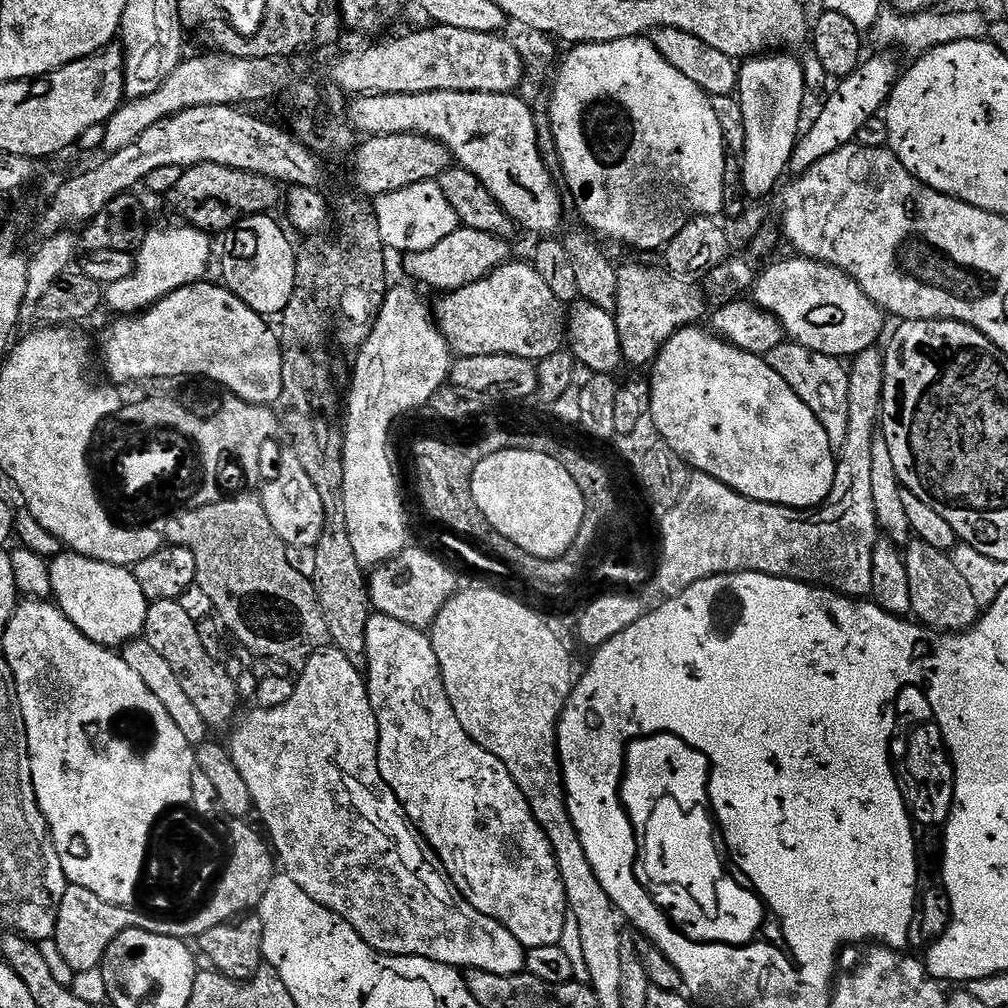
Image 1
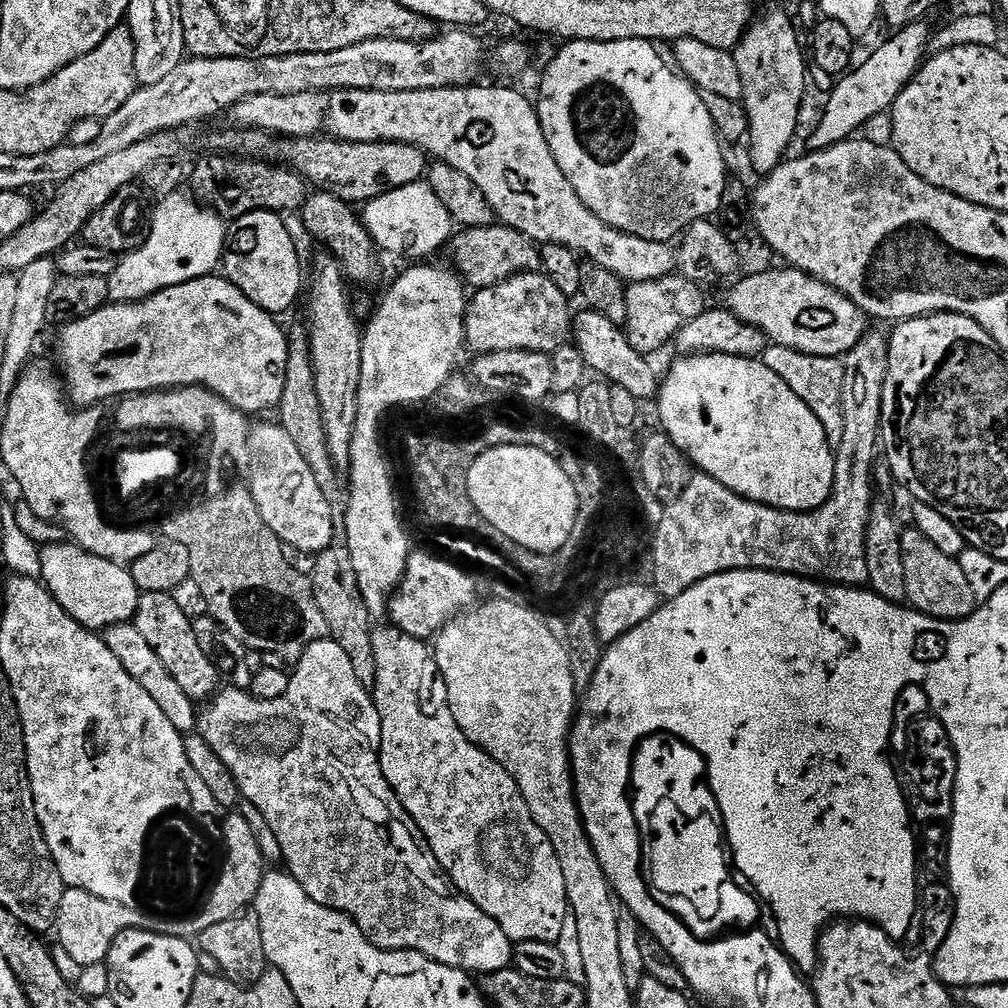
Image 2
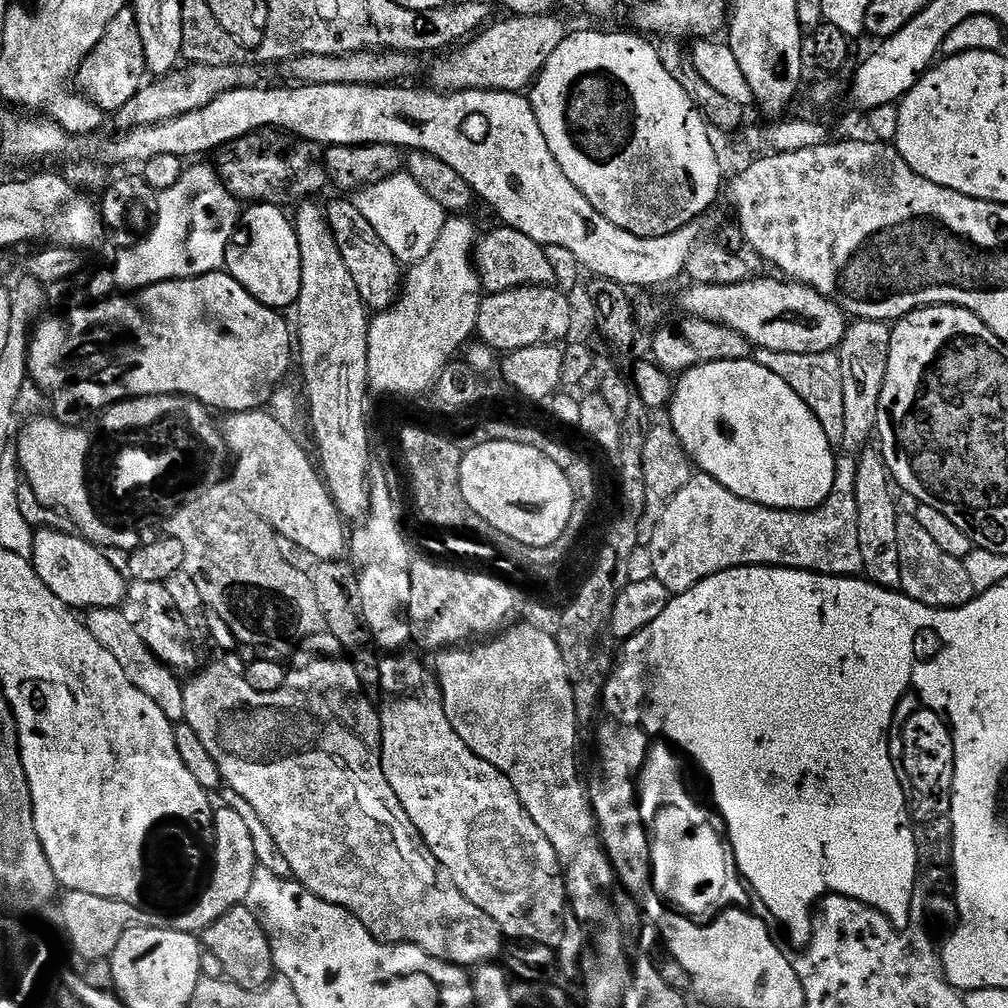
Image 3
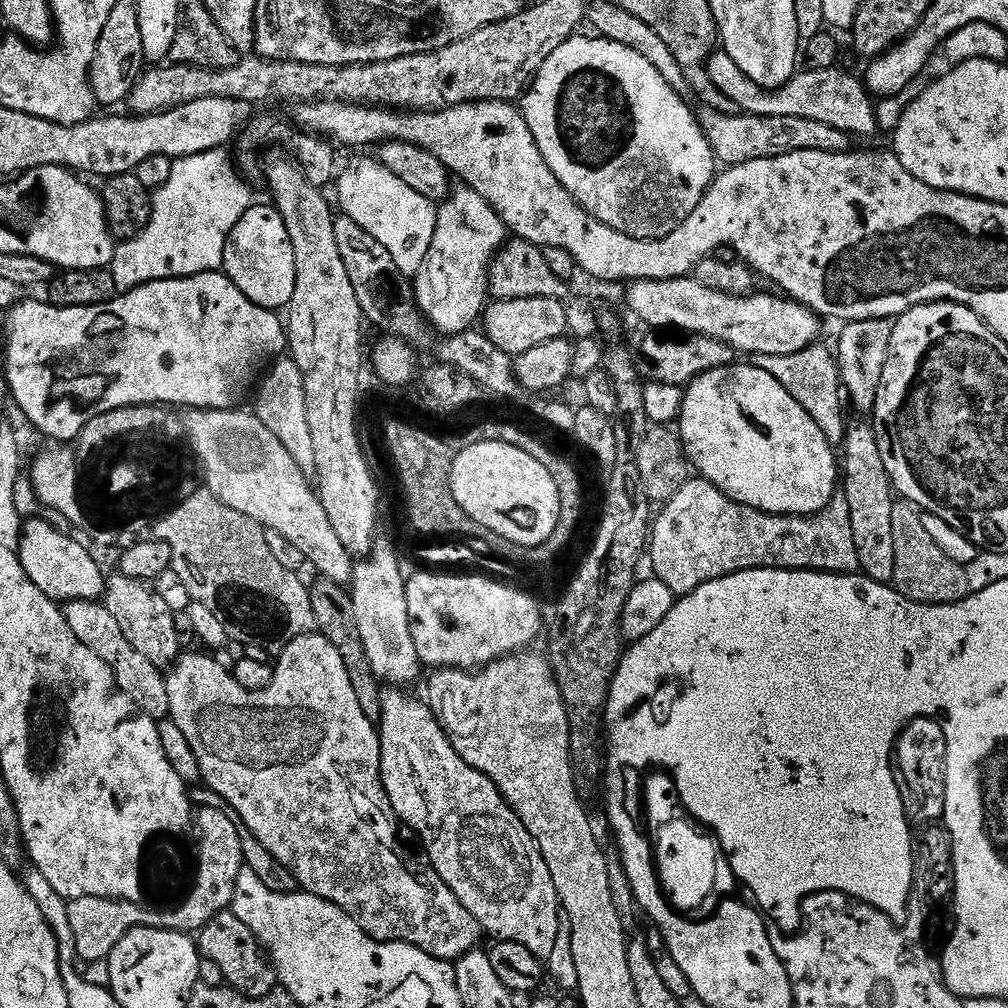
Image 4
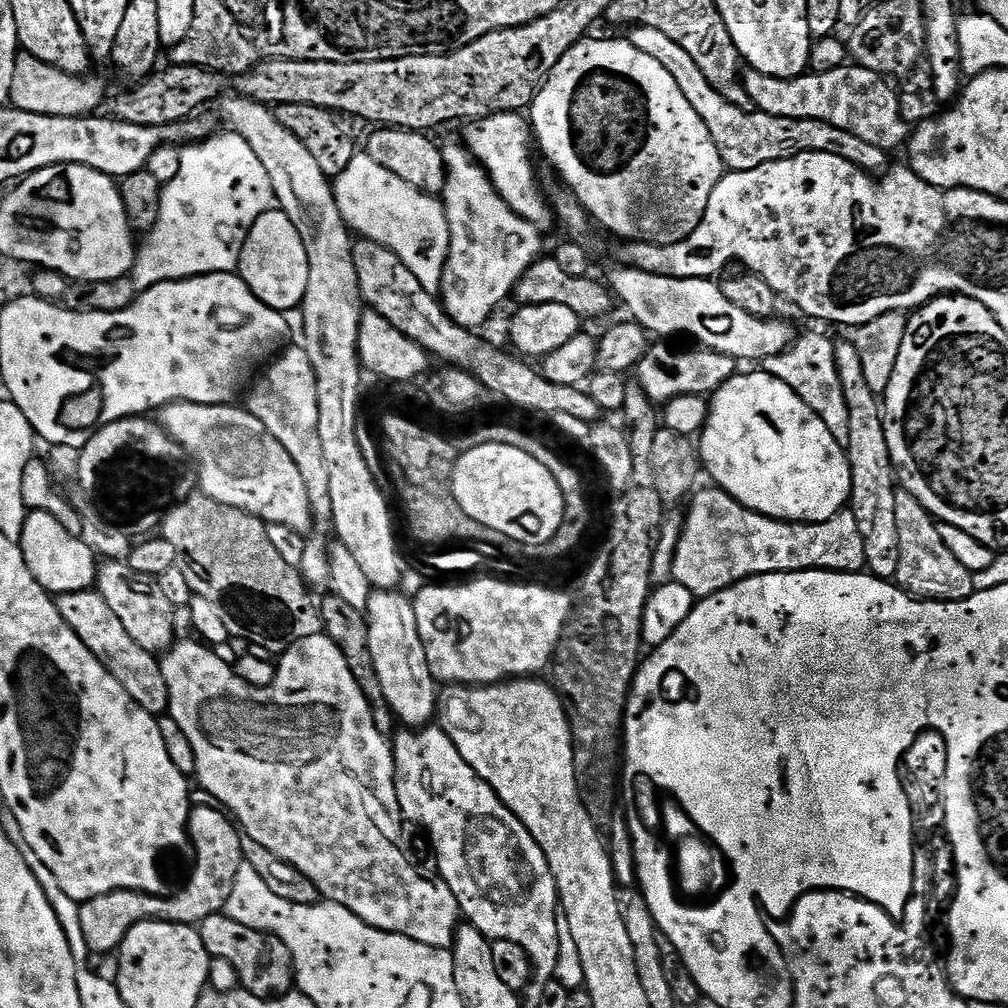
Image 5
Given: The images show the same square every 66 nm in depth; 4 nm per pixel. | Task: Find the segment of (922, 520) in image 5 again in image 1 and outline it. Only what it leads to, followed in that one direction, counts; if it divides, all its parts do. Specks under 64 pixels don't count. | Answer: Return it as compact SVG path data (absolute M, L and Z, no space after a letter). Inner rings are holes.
M916 538L904 552L906 574L910 578L910 600L917 621L929 628L946 632L962 632L972 627L982 615L982 606L974 598L966 578L962 578L958 566L954 566L947 551L930 546L925 540Z

